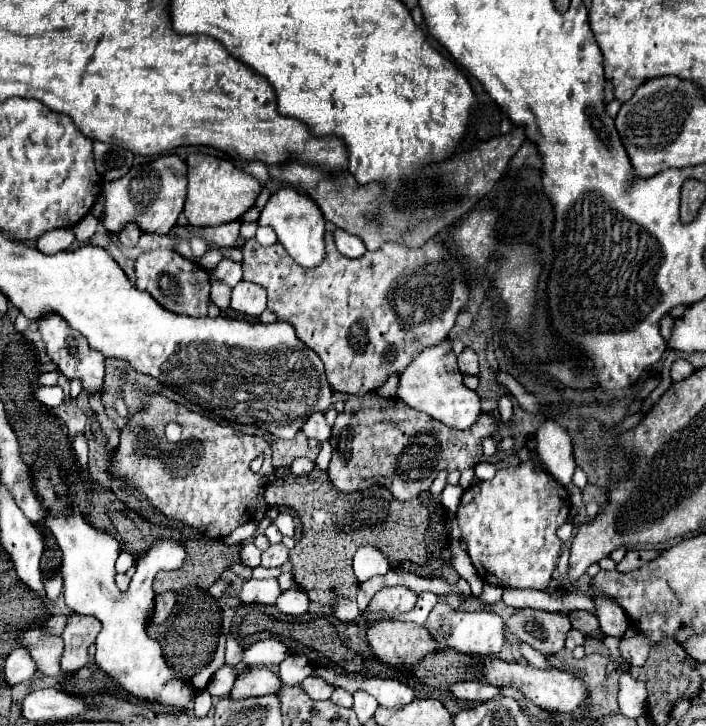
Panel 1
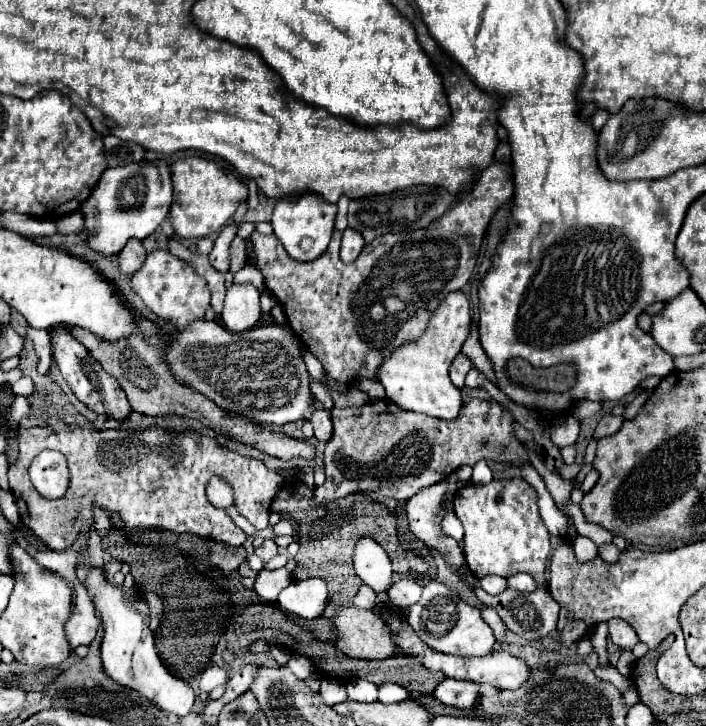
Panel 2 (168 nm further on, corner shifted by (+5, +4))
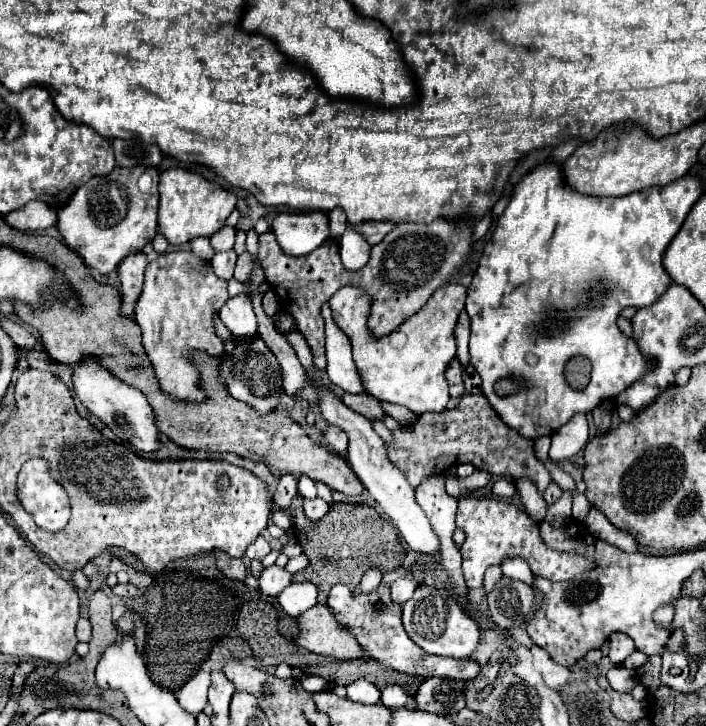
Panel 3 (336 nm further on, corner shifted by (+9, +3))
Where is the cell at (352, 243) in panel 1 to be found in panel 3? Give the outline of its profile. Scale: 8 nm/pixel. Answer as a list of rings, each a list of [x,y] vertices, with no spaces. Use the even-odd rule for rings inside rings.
[[[346,229],[344,235],[340,237],[340,257],[346,269],[356,271],[366,265],[370,257],[370,245],[358,231]]]

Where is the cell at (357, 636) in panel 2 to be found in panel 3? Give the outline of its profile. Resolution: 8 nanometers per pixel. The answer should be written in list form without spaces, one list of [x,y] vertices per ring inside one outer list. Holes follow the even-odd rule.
[[[316,605],[300,615],[298,627],[300,635],[294,639],[296,645],[312,653],[334,659],[360,659],[368,655],[360,643],[356,643],[356,637],[336,623],[336,615],[332,615],[326,605]]]

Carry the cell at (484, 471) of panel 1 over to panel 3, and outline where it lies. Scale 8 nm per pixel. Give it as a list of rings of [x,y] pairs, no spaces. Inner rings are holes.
[[[505,479],[497,480],[492,487],[492,492],[501,498],[512,498],[516,492],[515,484]]]

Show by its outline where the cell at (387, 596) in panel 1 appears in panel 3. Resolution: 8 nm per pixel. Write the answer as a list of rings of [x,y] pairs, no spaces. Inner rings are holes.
[[[396,579],[390,587],[392,591],[392,601],[398,603],[398,605],[404,605],[412,595],[414,595],[414,589],[416,589],[416,581],[412,579]]]

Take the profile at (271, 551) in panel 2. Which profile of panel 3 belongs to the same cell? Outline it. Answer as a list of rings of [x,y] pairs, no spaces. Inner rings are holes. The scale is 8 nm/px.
[[[258,537],[248,549],[246,549],[246,559],[264,559],[266,555],[270,553],[270,545],[268,545],[268,541],[264,539],[264,537]]]

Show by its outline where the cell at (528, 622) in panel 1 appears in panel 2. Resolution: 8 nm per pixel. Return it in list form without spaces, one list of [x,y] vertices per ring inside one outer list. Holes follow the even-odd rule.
[[[506,588],[502,594],[492,596],[492,604],[506,628],[526,640],[538,640],[556,630],[558,604],[546,588],[534,592],[520,592]]]

